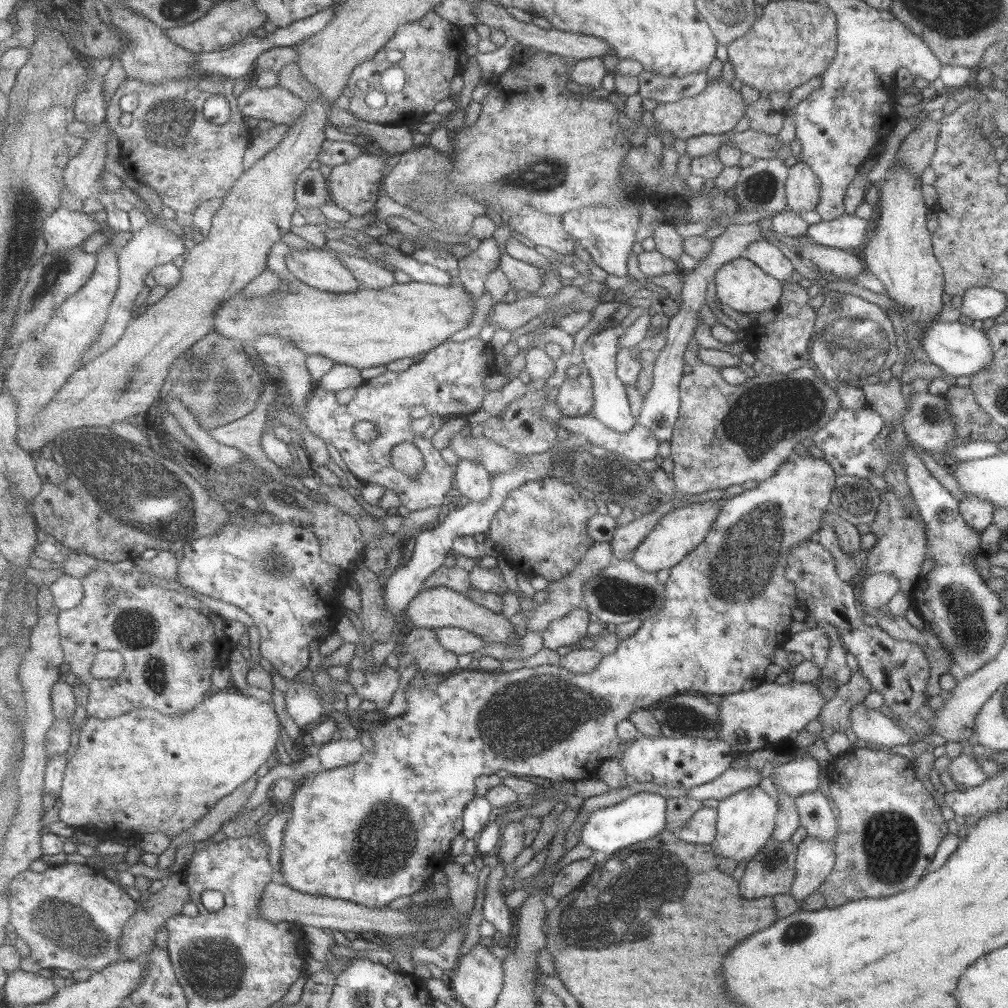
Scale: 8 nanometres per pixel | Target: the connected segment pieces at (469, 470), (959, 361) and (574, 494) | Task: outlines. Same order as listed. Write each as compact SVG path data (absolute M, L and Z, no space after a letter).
M461 459L456 474L457 488L470 502L487 502L494 491L493 475L482 461Z
M937 320L922 330L920 343L924 347L924 354L931 361L943 369L947 375L954 377L972 377L981 371L986 371L993 362L992 343L982 329L972 325L961 324L959 321L943 322Z
M556 476L528 482L512 491L503 511L494 519L488 532L488 536L496 542L496 550L504 552L512 566L526 575L539 575L548 581L560 581L570 576L584 559L586 551L594 545L594 540L586 532L586 522L597 514L599 504L594 499L585 498L573 484Z

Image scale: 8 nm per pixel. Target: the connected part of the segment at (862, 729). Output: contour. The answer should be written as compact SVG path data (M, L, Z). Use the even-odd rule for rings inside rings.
M863 702L852 709L850 724L854 734L872 747L910 744L910 731L906 727L884 715L880 709L868 709Z

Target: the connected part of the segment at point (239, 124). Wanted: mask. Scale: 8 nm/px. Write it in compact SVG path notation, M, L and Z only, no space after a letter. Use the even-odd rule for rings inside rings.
M131 78L124 80L117 89L109 106L109 117L111 128L116 132L121 142L122 154L124 158L123 167L132 174L134 178L144 185L147 185L160 196L164 207L170 207L176 212L177 223L182 227L195 225L195 216L202 203L213 198L225 198L239 182L240 177L246 170L246 154L248 148L252 146L251 126L246 123L243 108L240 106L240 92L236 90L236 79L176 79L176 81L166 81L160 85L146 85L140 79ZM136 93L139 96L139 107L128 116L120 102L124 94ZM214 94L222 94L230 102L233 115L224 124L216 124L208 112L204 112L204 106L208 100L212 100Z

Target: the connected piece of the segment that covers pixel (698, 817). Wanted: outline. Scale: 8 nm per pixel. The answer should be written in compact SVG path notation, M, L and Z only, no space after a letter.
M702 807L676 833L680 840L689 844L708 845L715 840L717 824L718 810L710 807Z

